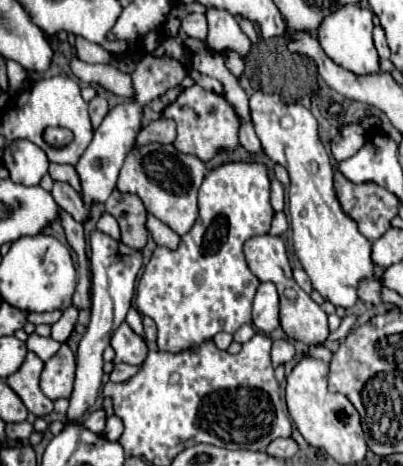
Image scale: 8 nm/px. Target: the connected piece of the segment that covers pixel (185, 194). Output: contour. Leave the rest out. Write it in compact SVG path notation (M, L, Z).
M149 144L141 150L133 148L129 156L125 158L125 164L121 168L117 188L125 192L137 194L147 212L165 222L171 230L175 230L179 236L191 230L191 226L197 220L197 188L201 186L203 178L209 174L205 164L197 160L195 156L177 152L171 144Z

